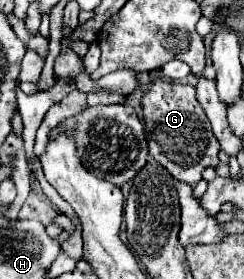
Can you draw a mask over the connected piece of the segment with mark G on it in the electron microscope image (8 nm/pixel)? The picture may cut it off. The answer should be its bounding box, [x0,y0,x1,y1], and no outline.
[141,79,219,185]

